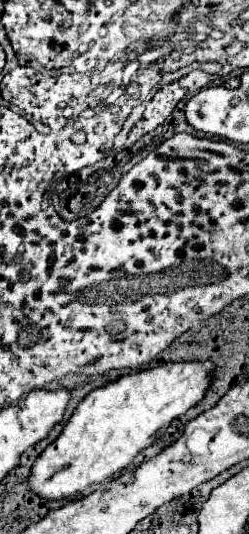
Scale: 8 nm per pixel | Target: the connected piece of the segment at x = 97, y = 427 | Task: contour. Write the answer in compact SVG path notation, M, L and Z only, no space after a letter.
M191 361L191 363L163 363L149 371L139 371L133 375L123 375L105 387L91 391L75 409L71 419L67 421L61 435L35 459L33 471L27 479L29 489L49 501L67 499L83 493L91 485L105 483L113 475L125 471L139 451L151 447L171 425L173 419L181 417L189 407L199 403L205 389L209 387L209 379L213 373L211 361Z

